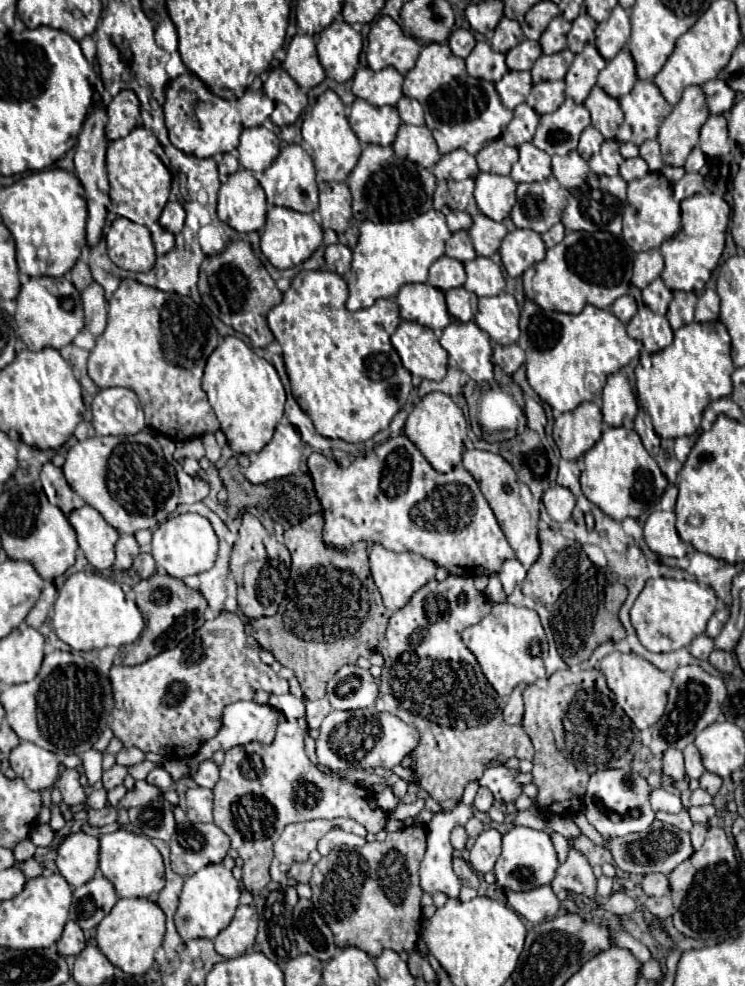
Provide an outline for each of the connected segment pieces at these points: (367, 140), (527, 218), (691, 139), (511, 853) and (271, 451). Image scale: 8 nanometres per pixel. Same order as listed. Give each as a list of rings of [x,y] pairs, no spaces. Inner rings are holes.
[[[355,98],[351,104],[349,124],[361,144],[381,144],[389,146],[399,130],[399,114],[393,106],[371,106],[369,102]]]
[[[553,176],[543,182],[519,184],[511,220],[517,228],[529,228],[543,234],[561,220],[565,206],[567,190]]]
[[[687,86],[681,102],[665,118],[659,130],[659,144],[667,164],[683,166],[693,146],[699,142],[699,130],[709,116],[707,98],[701,86]]]
[[[513,826],[503,836],[503,852],[497,858],[493,872],[495,872],[499,886],[503,886],[507,890],[515,890],[515,892],[525,892],[525,890],[533,890],[533,888],[551,884],[557,866],[559,866],[557,854],[555,854],[551,836],[547,832],[525,828],[525,826]]]
[[[279,424],[271,442],[257,454],[251,454],[251,464],[245,478],[251,484],[265,484],[275,478],[291,476],[299,470],[301,462],[301,434],[291,424]]]

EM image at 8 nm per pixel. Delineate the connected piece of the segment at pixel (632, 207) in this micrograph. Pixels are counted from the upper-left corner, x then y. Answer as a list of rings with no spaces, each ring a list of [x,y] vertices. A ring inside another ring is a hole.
[[[649,172],[639,180],[629,182],[627,206],[623,212],[623,238],[633,252],[659,248],[663,240],[677,234],[681,226],[679,202],[673,198],[673,184],[661,172]]]

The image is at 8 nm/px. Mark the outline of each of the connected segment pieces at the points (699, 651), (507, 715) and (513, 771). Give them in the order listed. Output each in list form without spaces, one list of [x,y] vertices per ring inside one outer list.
[[[701,634],[701,636],[697,636],[697,638],[691,642],[691,654],[693,654],[695,658],[705,660],[705,658],[711,654],[713,646],[715,646],[715,640],[713,640],[711,636],[707,636],[707,634]]]
[[[523,684],[517,686],[509,698],[507,698],[507,704],[505,704],[505,710],[503,710],[503,718],[507,724],[521,724],[523,720],[523,700],[521,700],[521,690],[523,690]]]
[[[505,764],[499,766],[491,766],[483,772],[479,786],[485,786],[493,792],[495,800],[503,800],[505,804],[515,802],[521,794],[523,794],[523,786],[517,782],[519,770],[517,768],[509,768]]]

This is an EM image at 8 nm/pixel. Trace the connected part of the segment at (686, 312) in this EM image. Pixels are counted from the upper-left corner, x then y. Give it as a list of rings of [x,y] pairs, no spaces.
[[[676,291],[674,293],[667,320],[673,330],[679,330],[683,324],[689,324],[694,320],[695,307],[698,298],[693,292]]]

